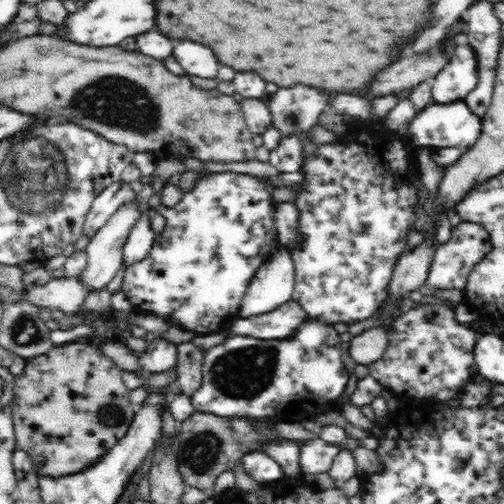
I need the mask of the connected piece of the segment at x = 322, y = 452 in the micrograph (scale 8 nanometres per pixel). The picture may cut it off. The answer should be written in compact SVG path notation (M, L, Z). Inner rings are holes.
M322 439L305 440L300 449L302 474L328 474L339 446L330 445Z

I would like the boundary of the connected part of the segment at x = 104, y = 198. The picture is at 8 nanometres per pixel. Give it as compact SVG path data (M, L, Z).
M121 180L112 182L92 201L90 210L85 216L84 234L92 238L116 210L122 208L135 197L136 194L130 187L130 183Z

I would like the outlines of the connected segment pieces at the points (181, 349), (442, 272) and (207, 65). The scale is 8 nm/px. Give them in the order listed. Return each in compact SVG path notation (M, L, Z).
M194 344L178 345L178 364L174 372L178 374L178 382L183 394L190 397L194 390L200 388L203 380L205 351Z
M466 221L460 222L451 230L449 241L437 246L436 252L432 254L431 268L426 282L428 288L432 290L463 289L472 268L488 254L491 248L490 235L482 225Z
M190 40L176 42L173 57L188 75L214 79L217 78L216 74L220 70L220 64L216 62L216 56L212 54L212 50L198 42L190 42Z

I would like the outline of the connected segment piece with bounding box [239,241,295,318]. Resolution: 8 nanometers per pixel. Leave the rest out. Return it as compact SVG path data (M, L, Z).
M278 241L272 242L270 256L262 262L248 284L239 315L242 318L266 314L276 310L292 298L295 270L292 257Z

